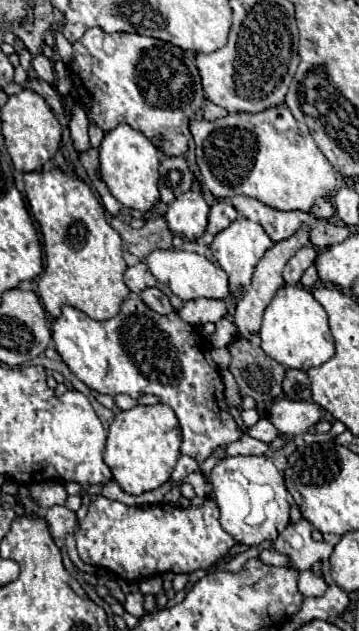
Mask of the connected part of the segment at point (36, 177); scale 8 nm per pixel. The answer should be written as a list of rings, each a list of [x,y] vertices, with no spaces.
[[[60,169],[22,173],[26,199],[40,223],[44,237],[46,269],[38,281],[38,295],[52,317],[62,315],[62,307],[70,305],[84,311],[96,321],[118,315],[124,299],[130,297],[124,285],[122,239],[106,223],[104,209],[92,187]]]

